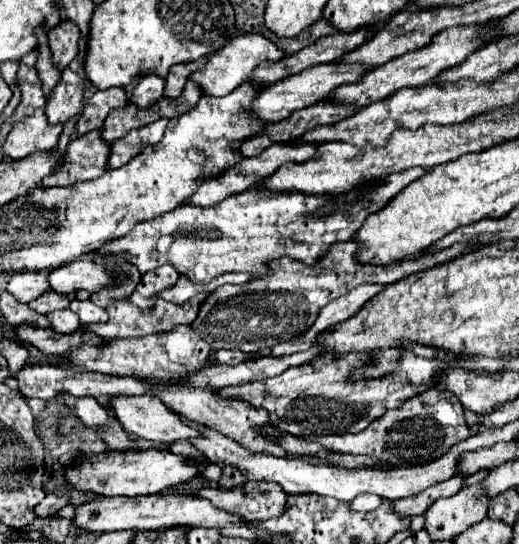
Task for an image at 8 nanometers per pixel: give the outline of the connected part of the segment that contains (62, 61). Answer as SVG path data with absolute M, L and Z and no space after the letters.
M62 21L60 27L48 31L48 43L52 49L52 63L62 71L78 55L80 29L72 21Z

